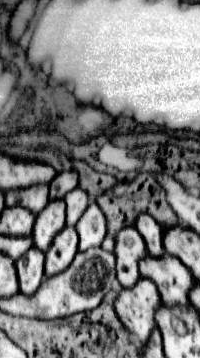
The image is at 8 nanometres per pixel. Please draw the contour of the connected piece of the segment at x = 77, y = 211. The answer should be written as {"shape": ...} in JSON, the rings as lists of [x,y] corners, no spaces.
{"shape":[[[75,188],[65,196],[65,204],[67,204],[67,226],[75,226],[81,214],[87,210],[89,198],[81,188]]]}

